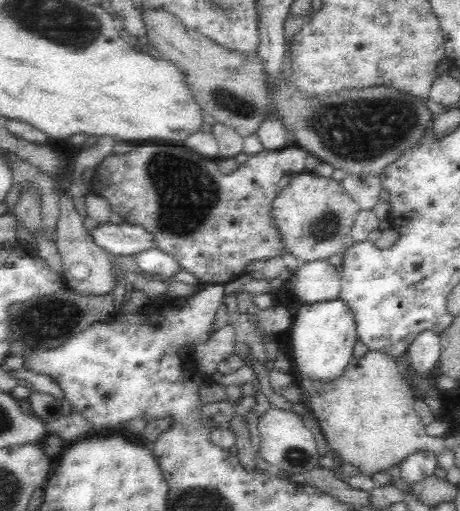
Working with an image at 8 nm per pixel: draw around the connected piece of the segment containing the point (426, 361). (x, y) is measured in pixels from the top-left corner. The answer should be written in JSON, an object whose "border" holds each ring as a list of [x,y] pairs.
{"border":[[[432,329],[419,333],[408,347],[410,365],[414,371],[426,375],[440,359],[440,334]]]}

